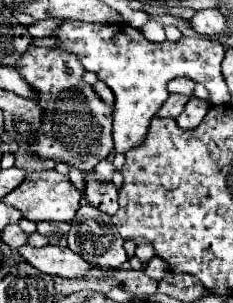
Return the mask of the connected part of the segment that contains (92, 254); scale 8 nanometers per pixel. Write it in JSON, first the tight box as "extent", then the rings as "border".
{"extent":[69,204,127,268],"border":[[[83,204],[75,218],[71,220],[71,230],[69,230],[69,248],[79,254],[83,260],[91,262],[97,268],[121,268],[127,262],[127,254],[123,248],[123,238],[119,238],[119,232],[115,230],[111,216],[103,214],[95,206]]]}

